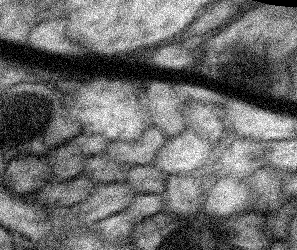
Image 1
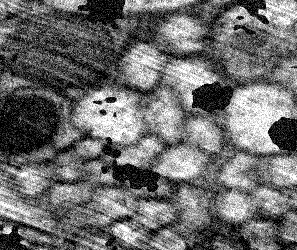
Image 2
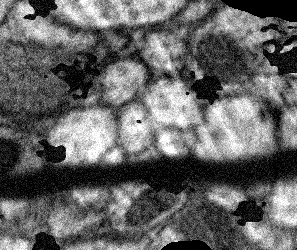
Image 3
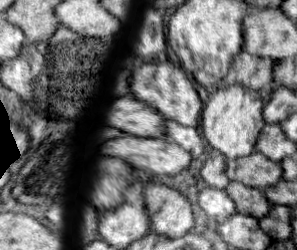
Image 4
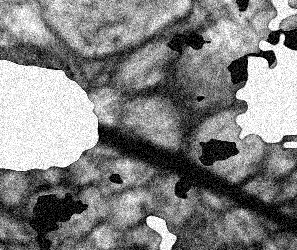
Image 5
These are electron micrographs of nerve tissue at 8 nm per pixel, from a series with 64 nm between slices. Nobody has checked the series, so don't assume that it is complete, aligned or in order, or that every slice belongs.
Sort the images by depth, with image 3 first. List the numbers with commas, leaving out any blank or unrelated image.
3, 1, 2, 5, 4

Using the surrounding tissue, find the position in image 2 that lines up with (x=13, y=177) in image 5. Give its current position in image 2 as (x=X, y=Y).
(x=26, y=174)

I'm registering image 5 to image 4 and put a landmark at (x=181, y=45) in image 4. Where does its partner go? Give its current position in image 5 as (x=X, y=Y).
(x=179, y=75)

